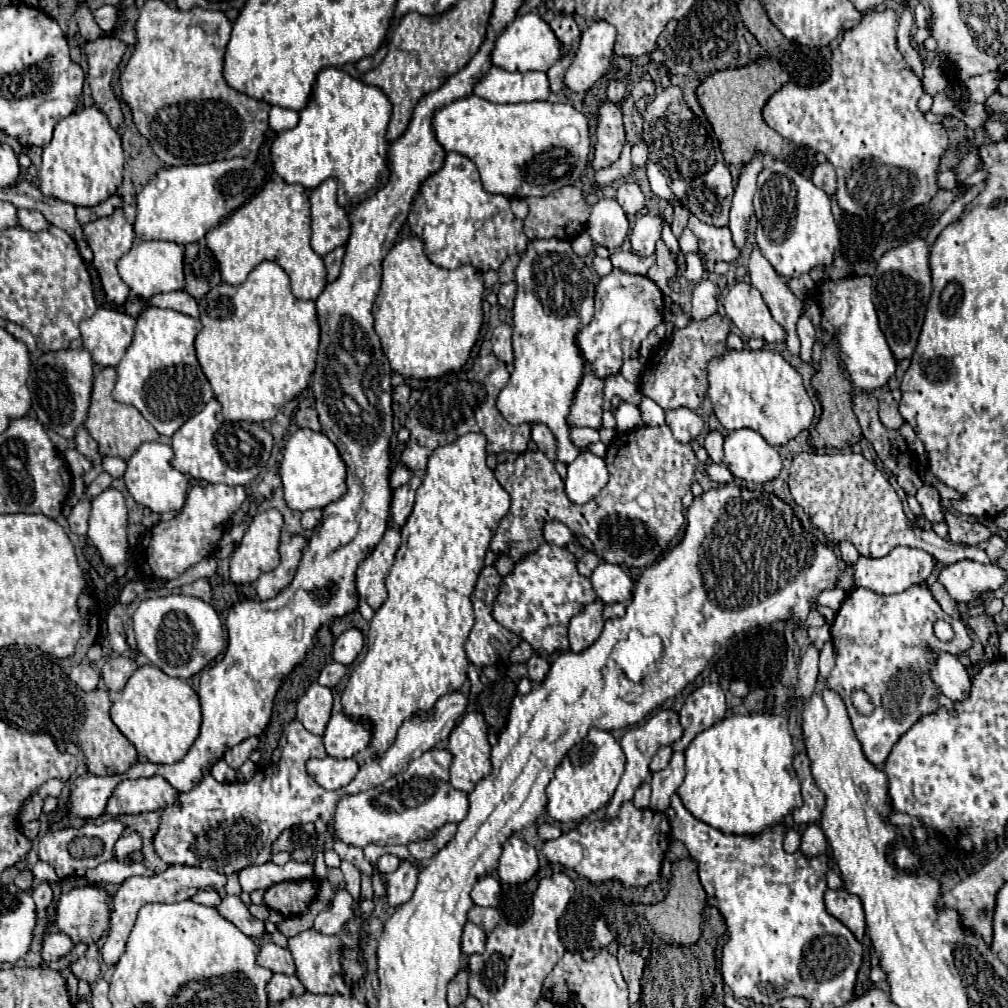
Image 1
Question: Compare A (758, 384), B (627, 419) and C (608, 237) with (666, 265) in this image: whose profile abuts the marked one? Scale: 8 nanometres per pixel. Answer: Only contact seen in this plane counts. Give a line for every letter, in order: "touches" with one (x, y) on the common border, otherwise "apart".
A: apart
B: apart
C: apart

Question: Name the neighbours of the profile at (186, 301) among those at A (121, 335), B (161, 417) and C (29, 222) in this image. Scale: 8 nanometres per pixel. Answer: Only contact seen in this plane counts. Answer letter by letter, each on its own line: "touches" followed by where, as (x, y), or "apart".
A: apart
B: touches (173, 310)
C: apart

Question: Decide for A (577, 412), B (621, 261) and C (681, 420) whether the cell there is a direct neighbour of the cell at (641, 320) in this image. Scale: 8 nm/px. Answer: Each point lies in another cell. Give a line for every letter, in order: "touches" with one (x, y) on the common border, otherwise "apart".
A: touches (594, 374)
B: touches (628, 272)
C: apart

